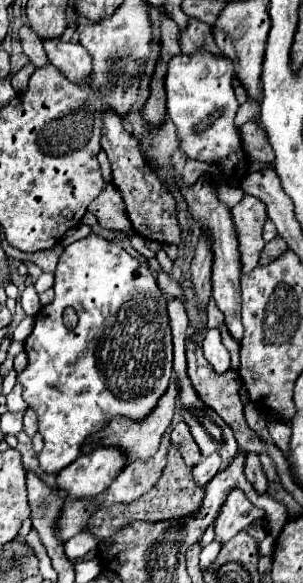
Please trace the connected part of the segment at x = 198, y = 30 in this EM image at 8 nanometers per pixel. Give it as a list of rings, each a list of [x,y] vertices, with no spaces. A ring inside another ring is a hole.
[[[190,18],[190,24],[186,30],[180,32],[180,48],[184,54],[194,54],[200,48],[214,54],[214,56],[222,56],[222,52],[218,50],[214,38],[210,36],[212,26],[206,26],[204,22],[194,22]]]

